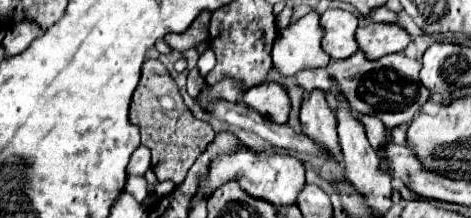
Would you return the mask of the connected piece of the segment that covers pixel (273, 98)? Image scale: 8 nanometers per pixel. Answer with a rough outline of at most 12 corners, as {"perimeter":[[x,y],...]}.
{"perimeter":[[263,82],[243,102],[277,124],[291,112],[289,94],[277,82]]}

